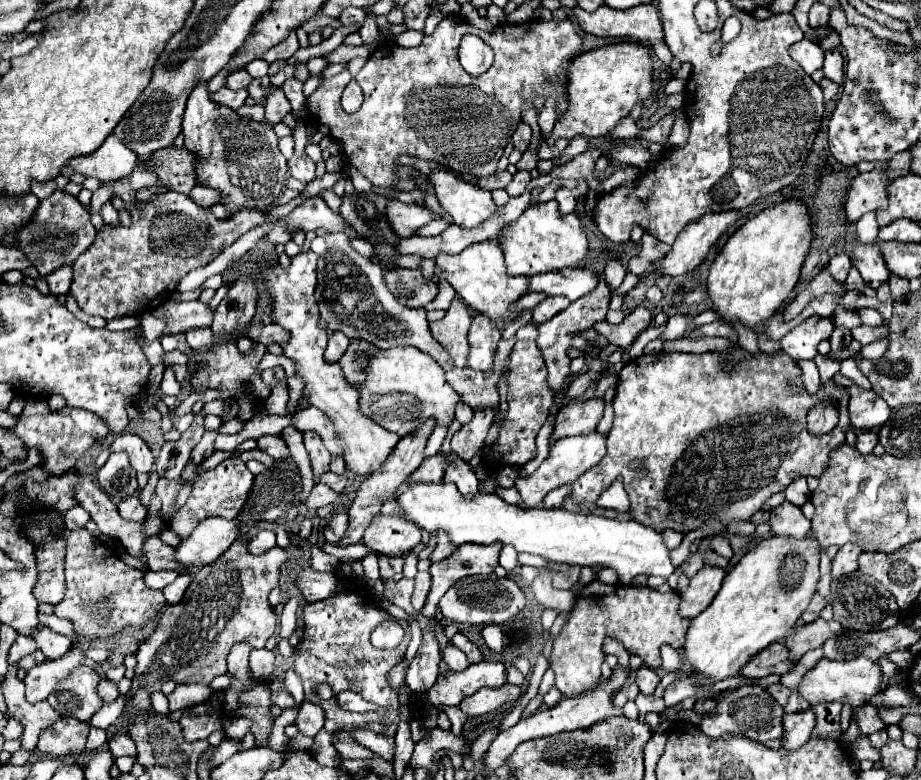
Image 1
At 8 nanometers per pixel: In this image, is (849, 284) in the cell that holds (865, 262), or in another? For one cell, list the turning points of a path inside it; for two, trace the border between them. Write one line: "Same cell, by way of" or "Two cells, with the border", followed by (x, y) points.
Two cells, with the border (853, 265), (859, 270), (864, 282), (866, 282), (866, 286), (870, 286), (870, 288), (877, 291)

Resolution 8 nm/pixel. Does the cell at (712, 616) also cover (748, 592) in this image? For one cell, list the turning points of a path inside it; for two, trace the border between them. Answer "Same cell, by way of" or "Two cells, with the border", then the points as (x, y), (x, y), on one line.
Same cell, by way of (726, 594)

